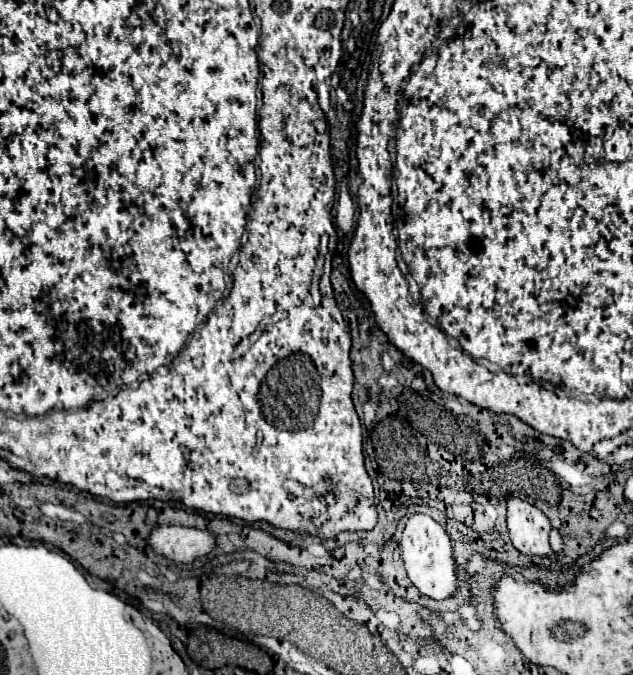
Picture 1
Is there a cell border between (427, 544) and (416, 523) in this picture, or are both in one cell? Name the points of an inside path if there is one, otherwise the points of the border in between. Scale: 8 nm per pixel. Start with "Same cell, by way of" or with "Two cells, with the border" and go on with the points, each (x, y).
Same cell, by way of (421, 534)

